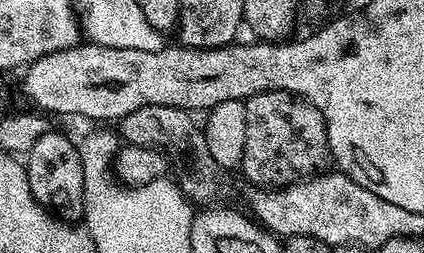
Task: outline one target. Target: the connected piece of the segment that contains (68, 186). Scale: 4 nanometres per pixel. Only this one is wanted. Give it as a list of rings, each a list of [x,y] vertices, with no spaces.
[[[51,130],[32,146],[32,150],[25,157],[28,186],[36,198],[36,202],[43,208],[52,210],[53,215],[67,221],[74,222],[83,215],[82,200],[85,198],[84,166],[81,165],[78,145],[70,141],[62,132]]]

